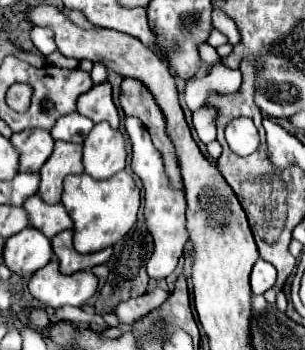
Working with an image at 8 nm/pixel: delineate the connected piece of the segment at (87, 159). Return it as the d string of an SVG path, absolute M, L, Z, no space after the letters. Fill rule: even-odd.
M98 123L84 141L84 171L94 179L108 179L126 165L126 143L118 129Z

